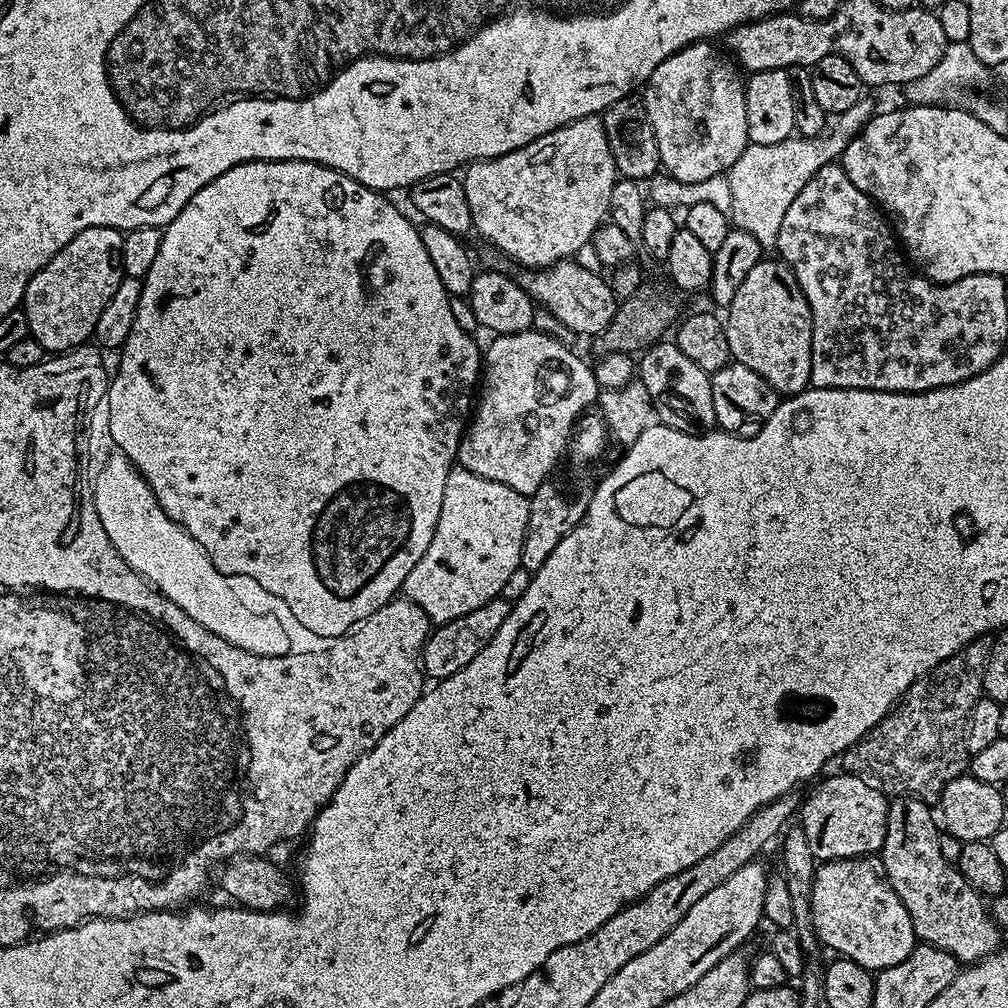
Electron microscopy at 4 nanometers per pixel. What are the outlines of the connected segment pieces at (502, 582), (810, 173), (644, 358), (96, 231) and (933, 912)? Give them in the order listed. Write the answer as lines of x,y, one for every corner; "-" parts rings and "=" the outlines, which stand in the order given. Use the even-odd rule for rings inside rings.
459,466
452,467
446,478
446,490
442,490
442,510
438,514
438,526
426,554
418,558
414,570
406,574
402,589
403,599
418,605
433,625
449,624
454,618
470,614
484,603
499,597
509,581
510,574
520,567
520,555
524,535
528,532
529,497
518,490
510,490
502,482
475,476
=
871,98
854,102
850,110
829,115
824,121
824,131
817,136
793,134
787,140
773,144
749,143
742,155
727,171
729,178
732,213
730,220
739,231
750,234
762,246
775,245
782,218
790,210
790,202
798,198
802,186
822,170
822,166
843,157
846,146
873,118
877,111
=
656,342
645,348
638,356
638,380
646,386
653,405
673,412
679,421
681,432
701,433
717,427
714,414
714,394
712,393
712,378
709,373
701,370
674,342
-
656,372
656,376
652,376
=
87,228
30,278
24,291
22,313
28,319
31,339
39,342
45,353
71,352
93,339
102,310
106,310
114,290
118,290
125,277
123,241
119,228
=
901,796
889,803
882,872
902,906
906,906
917,941
949,952
961,965
971,966
1001,947
1002,929
992,916
985,897
962,878
955,863
942,856
938,820
934,812
932,817
932,812
929,805
913,796

